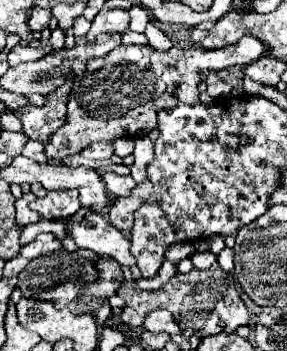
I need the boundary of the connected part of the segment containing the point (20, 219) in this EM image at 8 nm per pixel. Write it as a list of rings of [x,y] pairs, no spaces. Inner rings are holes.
[[[32,192],[23,193],[22,198],[16,200],[16,224],[18,226],[26,226],[26,224],[40,220],[40,216],[34,210],[30,210],[30,202],[35,200],[36,196]]]

